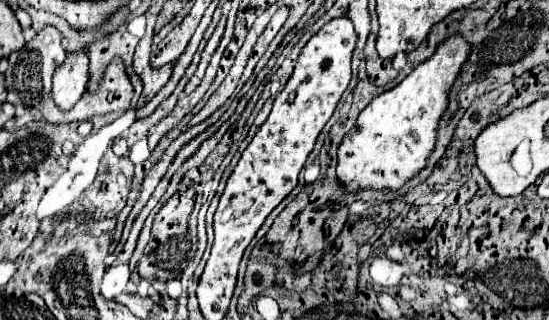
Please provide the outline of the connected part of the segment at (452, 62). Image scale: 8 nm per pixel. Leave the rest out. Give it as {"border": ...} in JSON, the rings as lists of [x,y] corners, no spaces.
{"border":[[[461,33],[447,35],[435,53],[417,65],[397,87],[377,95],[357,117],[355,127],[337,149],[337,183],[343,193],[397,191],[425,169],[437,145],[439,121],[447,111],[449,93],[471,55],[471,43]]]}

